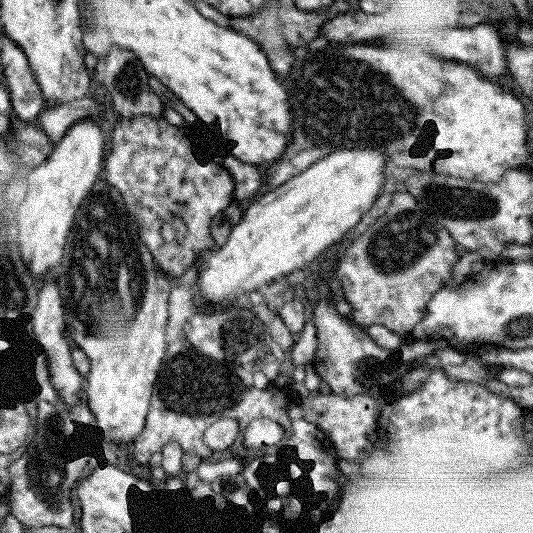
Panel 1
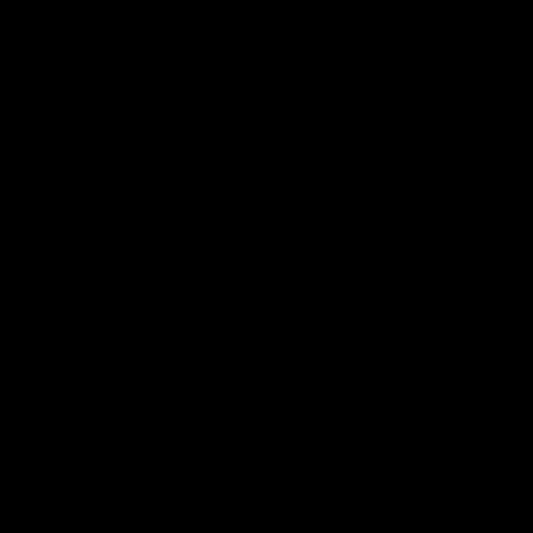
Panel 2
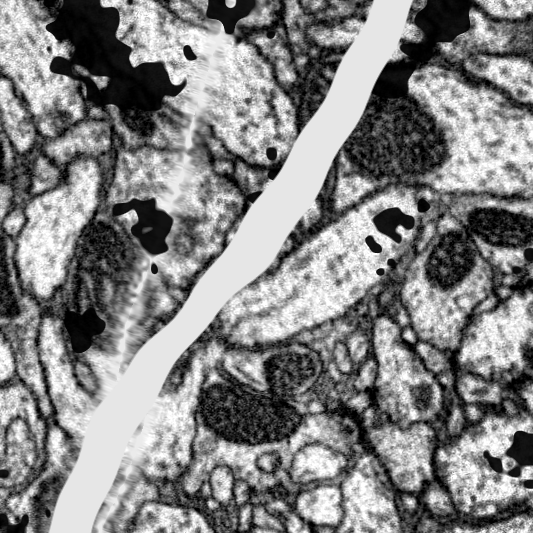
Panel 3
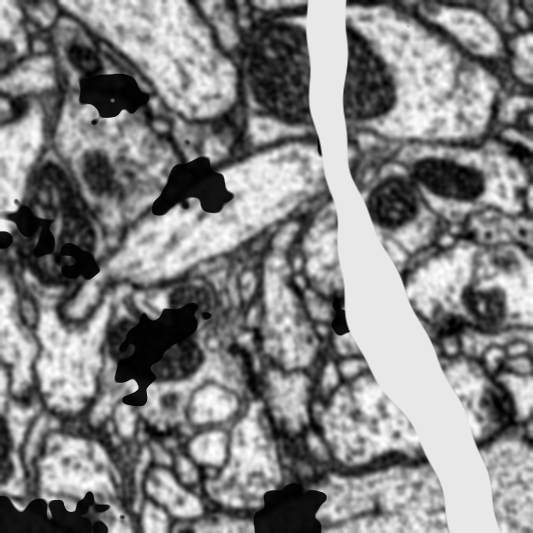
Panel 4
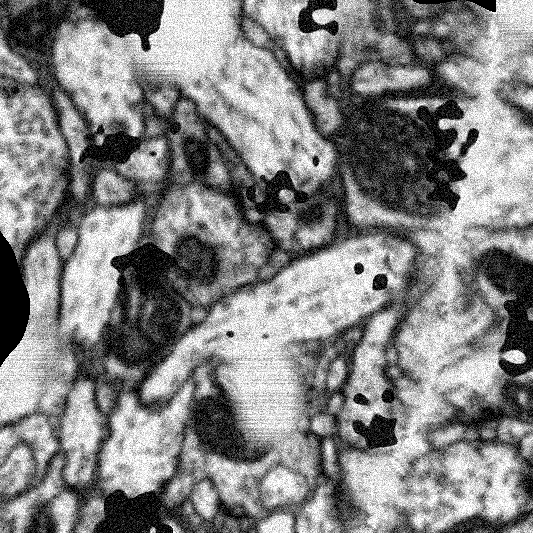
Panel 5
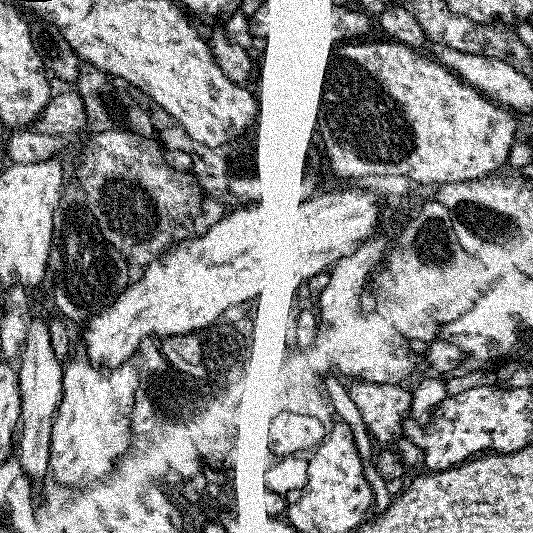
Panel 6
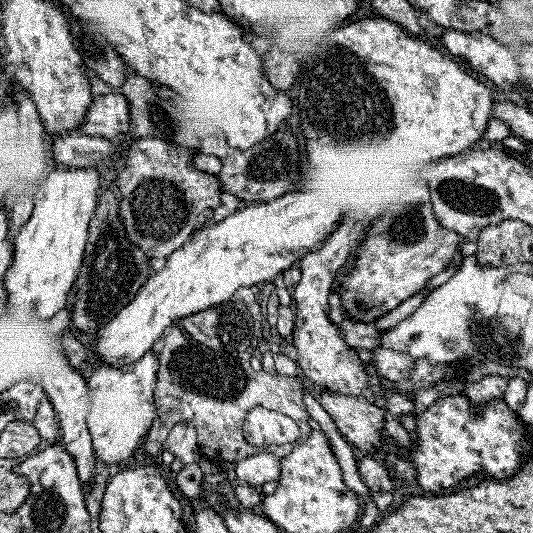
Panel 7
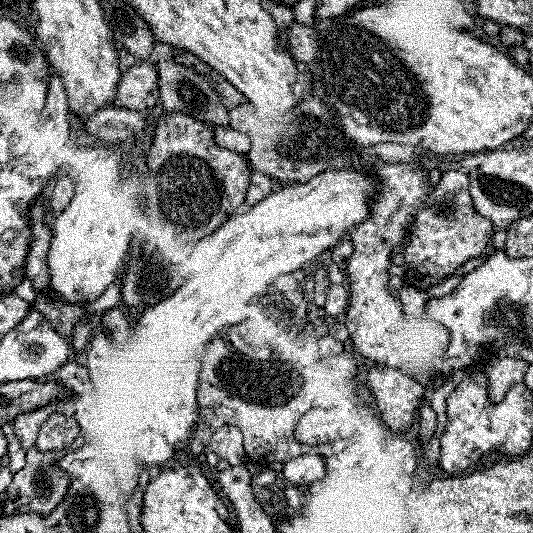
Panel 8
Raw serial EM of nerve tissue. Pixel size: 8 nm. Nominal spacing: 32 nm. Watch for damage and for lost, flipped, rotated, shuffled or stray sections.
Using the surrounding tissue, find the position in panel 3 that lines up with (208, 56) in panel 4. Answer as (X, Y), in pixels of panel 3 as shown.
(266, 95)

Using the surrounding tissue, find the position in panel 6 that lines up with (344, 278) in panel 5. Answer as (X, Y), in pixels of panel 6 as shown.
(315, 230)

